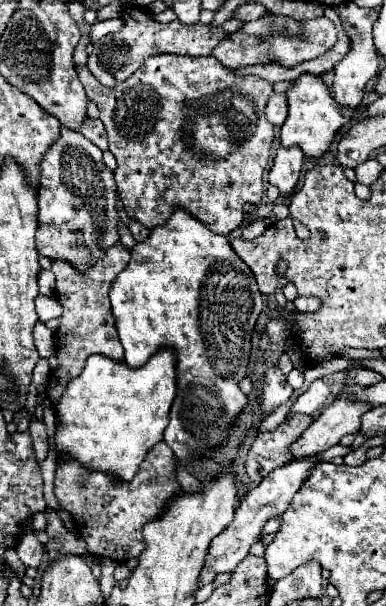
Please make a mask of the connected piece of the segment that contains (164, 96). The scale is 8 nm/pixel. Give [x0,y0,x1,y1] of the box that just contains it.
[78,54,274,236]

